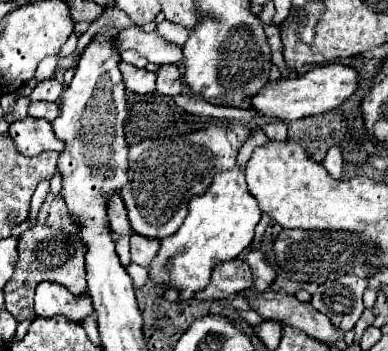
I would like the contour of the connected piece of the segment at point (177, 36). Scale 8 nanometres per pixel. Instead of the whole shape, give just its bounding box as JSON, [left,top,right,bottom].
[157,21,189,45]

